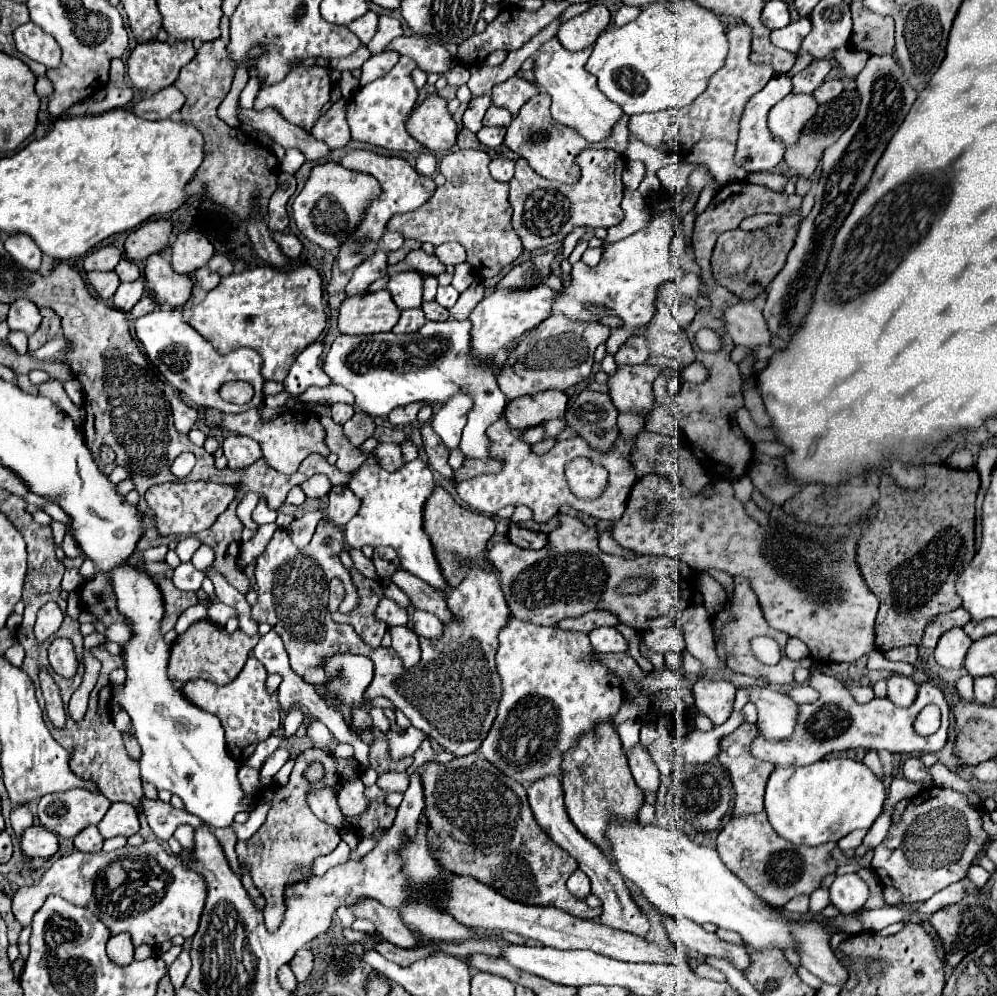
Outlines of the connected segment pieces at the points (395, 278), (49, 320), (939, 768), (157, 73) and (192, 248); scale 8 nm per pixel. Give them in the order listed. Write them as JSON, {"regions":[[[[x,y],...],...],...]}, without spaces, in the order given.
{"regions":[[[[401,271],[401,273],[389,275],[387,291],[391,293],[399,309],[419,307],[421,295],[423,295],[423,275],[415,271]]],[[[41,309],[43,321],[39,325],[39,329],[29,337],[29,351],[39,349],[43,343],[51,341],[51,337],[61,333],[61,319],[55,315],[55,311],[51,309]]],[[[941,763],[933,765],[929,771],[931,771],[933,781],[935,781],[937,787],[949,787],[949,789],[955,789],[955,791],[965,793],[965,795],[969,795],[969,793],[977,793],[975,787],[973,787],[969,781],[965,781],[963,777],[951,773],[951,771],[949,771],[945,765],[941,765]]],[[[149,41],[131,51],[127,59],[127,73],[137,89],[157,93],[163,87],[173,85],[181,67],[185,67],[193,57],[193,41]]],[[[185,231],[177,235],[177,241],[171,247],[173,251],[173,269],[185,275],[191,275],[195,269],[201,269],[213,257],[213,245],[203,233]]]]}

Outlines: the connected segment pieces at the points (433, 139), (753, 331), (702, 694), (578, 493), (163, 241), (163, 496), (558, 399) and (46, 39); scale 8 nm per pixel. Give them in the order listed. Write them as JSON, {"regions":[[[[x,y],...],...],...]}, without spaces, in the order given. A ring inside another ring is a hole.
{"regions":[[[[433,93],[407,117],[407,131],[431,151],[449,151],[457,139],[457,125],[447,111],[447,101]]],[[[749,301],[735,303],[727,311],[723,311],[723,323],[725,331],[731,335],[735,345],[757,347],[757,345],[769,345],[771,341],[771,333],[767,331],[761,309],[757,309]]],[[[697,681],[693,685],[695,711],[707,715],[713,725],[721,725],[729,719],[735,701],[735,685],[725,681]]],[[[587,457],[573,459],[565,467],[565,479],[571,487],[571,493],[579,499],[597,499],[603,493],[607,483],[605,467],[599,467]]],[[[153,219],[137,227],[125,239],[125,253],[131,261],[143,261],[153,253],[159,253],[169,245],[171,223],[165,219]]],[[[167,482],[163,485],[153,485],[147,489],[145,499],[153,511],[157,533],[167,535],[195,535],[203,529],[209,529],[217,515],[221,515],[237,495],[238,487],[222,485],[221,483],[197,482]]],[[[539,391],[535,395],[525,395],[519,399],[513,399],[505,407],[505,419],[511,429],[529,429],[535,425],[541,425],[549,419],[559,419],[559,415],[565,413],[567,407],[567,395],[563,391]]],[[[25,23],[15,29],[15,45],[17,49],[27,55],[29,59],[43,63],[45,67],[57,67],[61,63],[61,51],[55,43],[53,35],[47,35],[41,27],[35,23]]]]}

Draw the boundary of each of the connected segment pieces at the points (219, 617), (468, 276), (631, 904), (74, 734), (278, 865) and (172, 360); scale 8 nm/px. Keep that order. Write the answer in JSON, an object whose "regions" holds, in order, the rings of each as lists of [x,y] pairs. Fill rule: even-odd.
{"regions":[[[[213,603],[211,607],[209,607],[209,619],[211,621],[215,621],[215,623],[219,623],[219,625],[225,625],[225,621],[229,619],[229,617],[233,617],[233,609],[229,609],[229,607],[225,607],[223,603]]],[[[459,263],[459,265],[455,265],[455,273],[453,273],[453,283],[451,285],[459,293],[463,293],[471,285],[473,277],[475,277],[475,273],[471,271],[471,265],[469,263]]],[[[545,777],[539,779],[535,783],[531,783],[531,787],[527,789],[529,795],[529,805],[533,809],[533,815],[539,823],[539,827],[561,847],[565,849],[571,857],[577,859],[579,869],[587,873],[587,877],[591,879],[591,891],[593,895],[597,895],[603,903],[603,913],[599,917],[599,921],[603,921],[607,927],[615,927],[627,933],[635,933],[639,937],[647,937],[649,933],[649,921],[647,917],[639,911],[639,907],[635,905],[635,901],[629,895],[629,889],[625,887],[623,877],[619,875],[619,871],[613,867],[613,863],[599,851],[599,847],[595,847],[589,839],[585,839],[571,823],[567,811],[565,811],[565,795],[563,795],[563,787],[561,781],[555,777]]],[[[97,645],[95,649],[91,649],[91,653],[101,661],[101,673],[99,673],[99,679],[97,679],[97,685],[93,687],[91,691],[91,697],[89,697],[89,709],[83,717],[83,721],[73,721],[71,715],[67,713],[67,723],[63,729],[55,727],[49,723],[49,719],[45,717],[45,723],[51,731],[51,735],[57,739],[59,745],[63,747],[73,747],[75,753],[71,757],[71,771],[83,779],[91,779],[99,785],[99,789],[103,791],[103,795],[111,801],[125,801],[125,803],[131,803],[137,807],[139,811],[139,799],[143,797],[143,791],[141,791],[141,775],[139,775],[139,763],[129,759],[127,751],[125,751],[125,745],[123,745],[123,739],[121,739],[121,733],[115,729],[113,725],[113,719],[111,715],[105,715],[107,713],[107,707],[111,703],[111,697],[113,697],[113,689],[109,685],[109,673],[117,667],[121,667],[121,659],[117,655],[111,655],[105,645]]],[[[307,749],[301,755],[295,757],[295,769],[289,777],[289,783],[285,787],[271,787],[269,793],[263,793],[261,799],[271,801],[271,809],[267,813],[265,823],[261,829],[247,841],[237,841],[237,857],[241,867],[247,867],[255,887],[261,889],[261,893],[267,899],[267,905],[263,909],[265,917],[265,927],[267,931],[279,929],[279,923],[283,923],[283,911],[285,907],[285,889],[293,887],[295,883],[303,883],[311,879],[311,867],[313,861],[321,855],[329,855],[341,841],[341,833],[337,827],[327,825],[321,819],[313,817],[313,811],[309,811],[307,795],[313,791],[319,791],[315,785],[309,785],[303,779],[303,771],[307,769],[309,763],[321,761],[325,765],[325,779],[321,787],[329,787],[335,795],[347,785],[359,779],[359,763],[357,759],[349,757],[335,757],[335,755],[319,755],[319,749]]],[[[155,309],[139,319],[133,321],[135,325],[135,335],[143,345],[143,351],[151,363],[157,359],[157,369],[163,373],[163,377],[179,389],[179,393],[185,397],[187,403],[193,407],[203,407],[203,409],[217,409],[221,413],[243,413],[249,409],[255,409],[263,401],[263,377],[259,373],[261,367],[261,357],[253,349],[239,349],[231,351],[229,355],[219,355],[211,343],[207,343],[189,323],[183,321],[183,315],[179,309]],[[225,381],[247,381],[253,385],[255,395],[249,403],[245,405],[235,405],[235,403],[225,403],[217,395],[219,387]]]]}

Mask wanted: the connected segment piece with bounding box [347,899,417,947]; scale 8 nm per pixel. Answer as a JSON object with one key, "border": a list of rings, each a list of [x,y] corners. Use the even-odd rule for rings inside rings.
{"border":[[[363,899],[363,903],[353,903],[347,909],[355,915],[355,919],[371,921],[377,929],[377,935],[389,943],[395,943],[397,947],[415,947],[417,937],[401,921],[399,911],[391,911],[389,907],[375,903],[375,899]]]}

